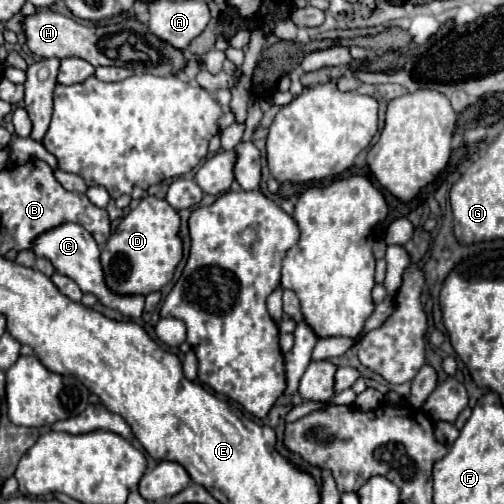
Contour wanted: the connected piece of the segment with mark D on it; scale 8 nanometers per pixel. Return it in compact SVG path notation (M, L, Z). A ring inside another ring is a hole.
M144 196L140 204L120 220L100 254L108 288L120 296L146 296L162 290L172 280L174 268L182 260L178 228L180 216L164 198Z

